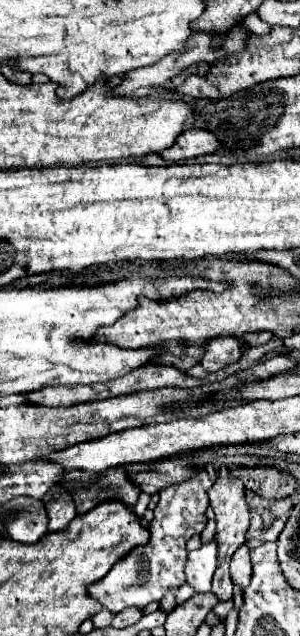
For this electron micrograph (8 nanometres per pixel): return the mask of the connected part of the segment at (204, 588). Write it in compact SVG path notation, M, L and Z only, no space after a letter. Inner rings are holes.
M217 541L203 543L197 551L189 553L185 575L187 583L197 591L197 593L209 593L211 591L211 579L217 569Z

